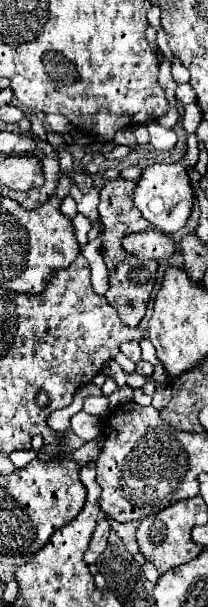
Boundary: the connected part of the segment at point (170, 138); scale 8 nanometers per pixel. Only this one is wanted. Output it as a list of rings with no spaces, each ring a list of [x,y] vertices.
[[[148,122],[146,128],[148,128],[148,134],[150,134],[150,144],[152,144],[156,150],[170,150],[170,148],[176,146],[178,136],[174,134],[174,130],[164,128],[164,126],[160,126],[158,122]]]

